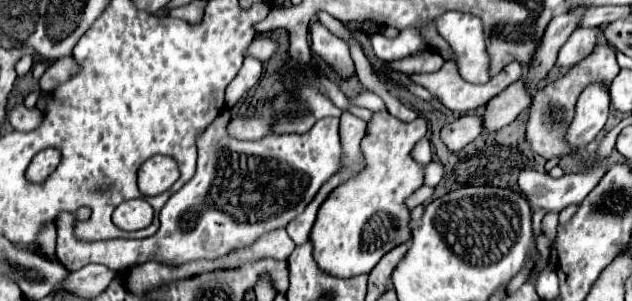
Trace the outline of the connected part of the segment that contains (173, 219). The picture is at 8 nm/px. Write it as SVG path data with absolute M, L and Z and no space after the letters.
M223 109L221 115L197 137L199 159L197 171L179 193L175 193L167 205L161 209L161 227L153 237L131 241L131 239L107 239L107 241L81 241L75 237L75 221L89 219L91 211L81 207L77 213L61 213L55 221L57 225L57 259L65 265L67 271L77 271L89 263L101 263L113 271L141 265L147 261L165 263L179 267L195 259L219 259L231 251L251 247L261 235L287 227L307 203L315 197L321 185L341 169L341 142L339 136L339 118L325 117L319 119L311 131L299 135L289 133L282 135L269 134L261 141L237 141L227 135L227 123L231 119L229 109Z

